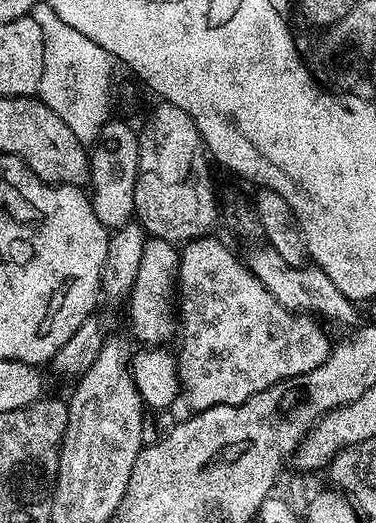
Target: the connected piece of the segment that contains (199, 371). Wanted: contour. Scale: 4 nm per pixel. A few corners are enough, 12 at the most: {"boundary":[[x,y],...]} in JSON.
{"boundary":[[214,236],[182,247],[192,411],[307,374],[333,342]]}

